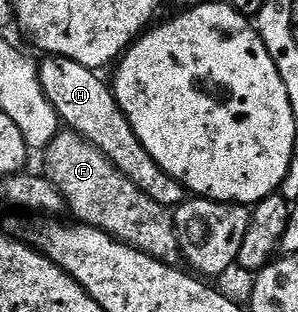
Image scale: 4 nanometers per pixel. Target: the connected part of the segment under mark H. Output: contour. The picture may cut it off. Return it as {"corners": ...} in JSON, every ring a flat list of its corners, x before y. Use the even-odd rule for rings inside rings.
{"corners":[[58,56,48,57,44,59,44,63,40,63,39,78,43,91,48,101,55,107,55,111,59,115,61,122,71,131,76,132,83,139,88,140,94,147,100,149,109,160,118,164,120,170,128,176,137,185,142,192,152,198,154,202,161,204,164,208,174,209,183,201,187,200,188,192,179,181,172,179,169,175,156,166,155,161,143,149,142,143,135,136,134,130,130,125,130,120,126,114,120,109,118,102,115,101,111,86,106,84,99,78,100,75,88,69,79,62,72,61,70,58,60,58]]}

